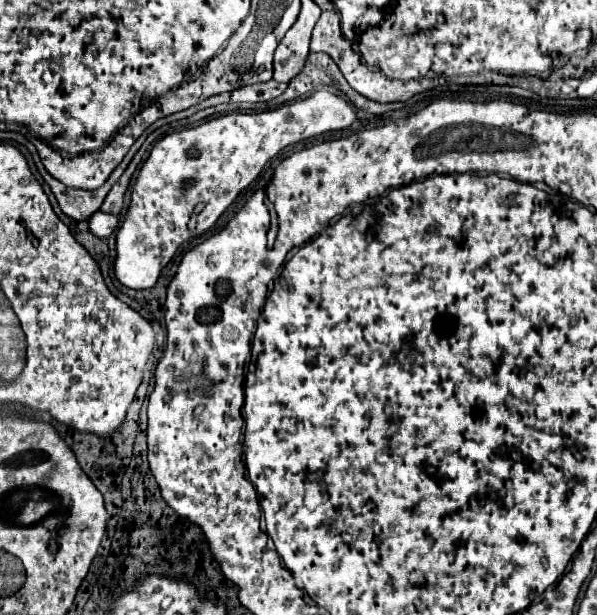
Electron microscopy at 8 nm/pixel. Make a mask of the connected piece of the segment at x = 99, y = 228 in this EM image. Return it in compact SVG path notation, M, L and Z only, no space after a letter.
M97 211L95 215L89 217L89 231L95 235L95 237L109 237L115 227L119 223L119 217L117 215L111 215L111 213L103 213L103 211Z

